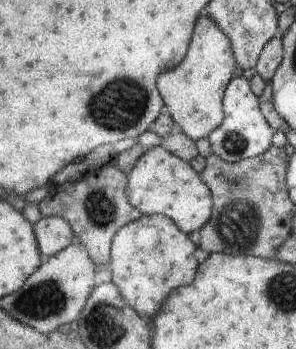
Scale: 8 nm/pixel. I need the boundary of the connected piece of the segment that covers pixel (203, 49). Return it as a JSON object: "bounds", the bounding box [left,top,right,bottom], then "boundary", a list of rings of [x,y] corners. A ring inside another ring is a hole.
{"bounds":[158,16,235,140],"boundary":[[[199,16],[186,59],[175,70],[165,72],[158,78],[158,89],[170,115],[182,131],[193,140],[205,138],[214,128],[222,124],[222,119],[225,118],[225,113],[222,111],[222,96],[229,86],[233,70],[235,70],[235,60],[229,38],[209,16]]]}

